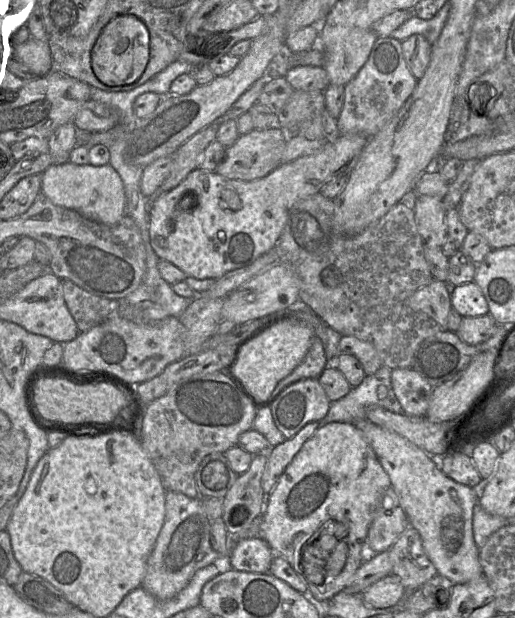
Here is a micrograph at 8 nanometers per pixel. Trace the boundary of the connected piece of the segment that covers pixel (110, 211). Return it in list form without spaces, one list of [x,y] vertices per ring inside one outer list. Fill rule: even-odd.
[[[69,161],[52,164],[40,175],[40,192],[53,204],[74,210],[82,216],[106,225],[116,225],[126,215],[123,181],[110,165],[77,165]]]

